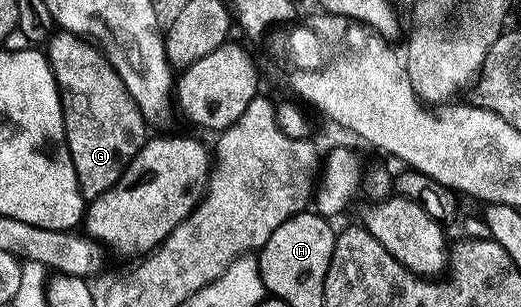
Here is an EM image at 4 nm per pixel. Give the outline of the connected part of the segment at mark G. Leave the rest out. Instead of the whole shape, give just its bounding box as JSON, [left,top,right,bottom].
[47,32,147,200]

